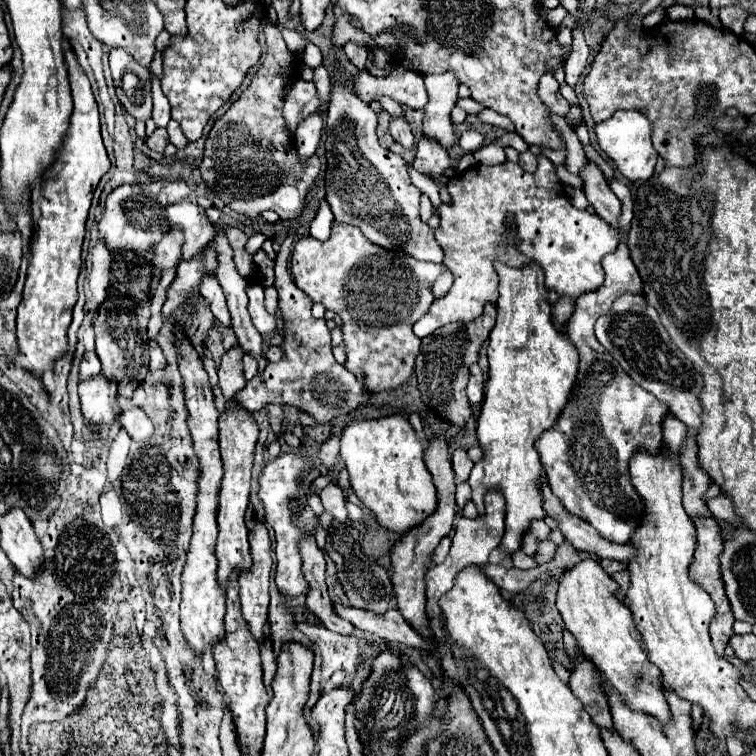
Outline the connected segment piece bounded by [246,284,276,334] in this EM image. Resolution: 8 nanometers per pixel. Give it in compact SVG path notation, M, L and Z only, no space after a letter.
M250 286L246 288L248 292L248 298L250 298L250 304L248 304L248 312L252 316L252 322L256 326L256 330L260 334L270 334L276 330L276 318L266 312L264 308L264 292L262 292L262 286Z

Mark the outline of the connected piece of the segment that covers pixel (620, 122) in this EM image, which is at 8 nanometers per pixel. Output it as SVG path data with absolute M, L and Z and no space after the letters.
M618 110L612 118L596 124L596 136L600 148L614 160L618 170L632 182L648 180L658 162L658 152L652 146L652 122L634 110Z

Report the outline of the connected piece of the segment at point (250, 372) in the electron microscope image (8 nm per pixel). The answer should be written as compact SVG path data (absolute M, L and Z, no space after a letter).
M245 354L242 361L244 378L246 378L246 380L252 380L252 378L258 374L258 362L255 360L252 354Z

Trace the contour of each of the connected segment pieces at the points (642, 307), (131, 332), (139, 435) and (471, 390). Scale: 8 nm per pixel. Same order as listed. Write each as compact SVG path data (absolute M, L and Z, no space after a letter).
M624 294L622 298L618 298L610 312L598 318L594 330L598 342L614 356L614 360L630 374L630 378L638 386L654 394L660 402L666 402L670 412L688 428L700 430L702 402L698 400L698 396L702 392L702 374L674 346L658 318L658 312L648 306L644 296Z
M110 296L98 308L94 322L96 354L102 362L102 374L108 382L118 384L118 396L132 398L134 390L142 384L148 372L148 336L146 326L150 320L150 302L138 304L130 296Z
M132 408L132 410L124 410L120 416L118 416L118 422L120 426L130 434L132 440L140 442L140 440L148 440L154 432L154 426L152 422L148 420L148 416L144 414L144 410L140 408Z
M478 364L470 366L470 382L468 382L468 400L470 404L480 404L484 398L484 374Z

